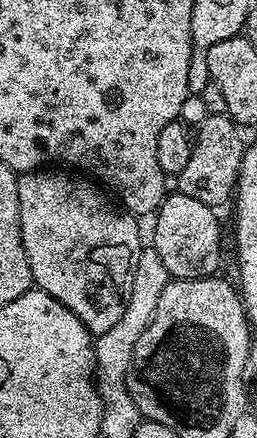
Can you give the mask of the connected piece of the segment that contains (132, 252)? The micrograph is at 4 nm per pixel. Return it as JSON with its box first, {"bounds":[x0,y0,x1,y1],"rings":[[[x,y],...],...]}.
{"bounds":[17,171,141,335],"rings":[[[32,171],[17,177],[21,239],[29,259],[34,288],[53,295],[53,299],[73,311],[92,335],[109,331],[109,327],[125,315],[125,303],[129,303],[129,291],[133,291],[133,271],[137,271],[141,248],[140,222],[135,214],[116,207],[110,200],[107,202],[102,195],[98,184],[67,171]]]}

